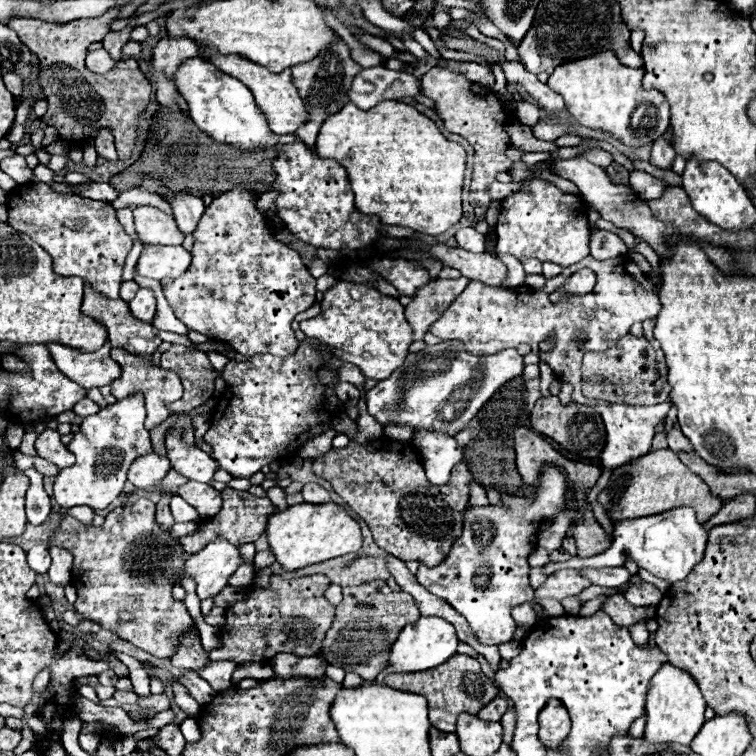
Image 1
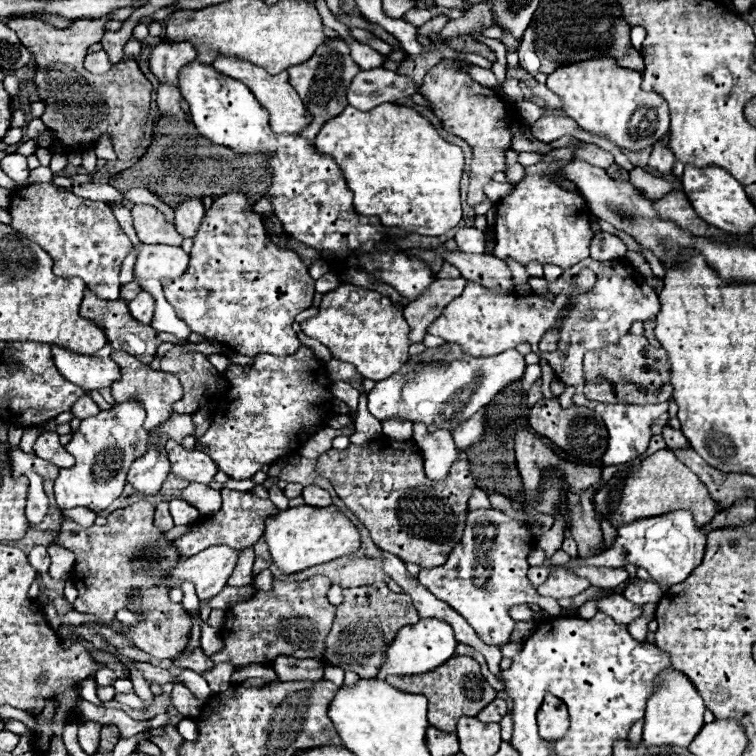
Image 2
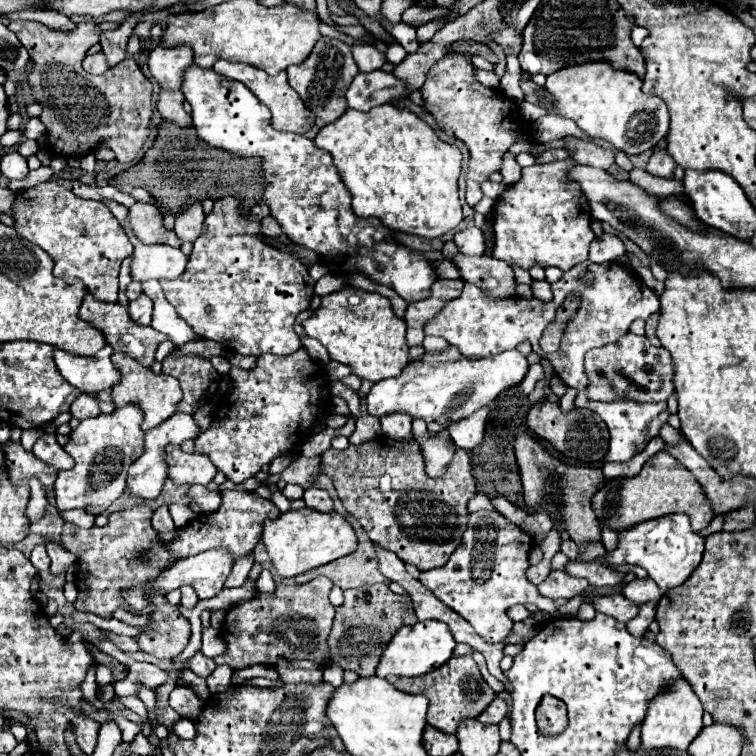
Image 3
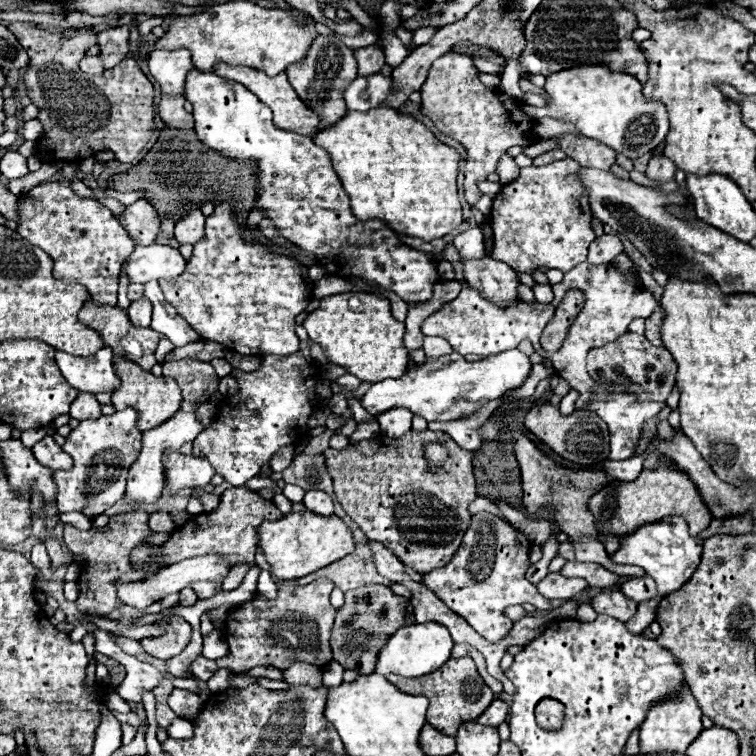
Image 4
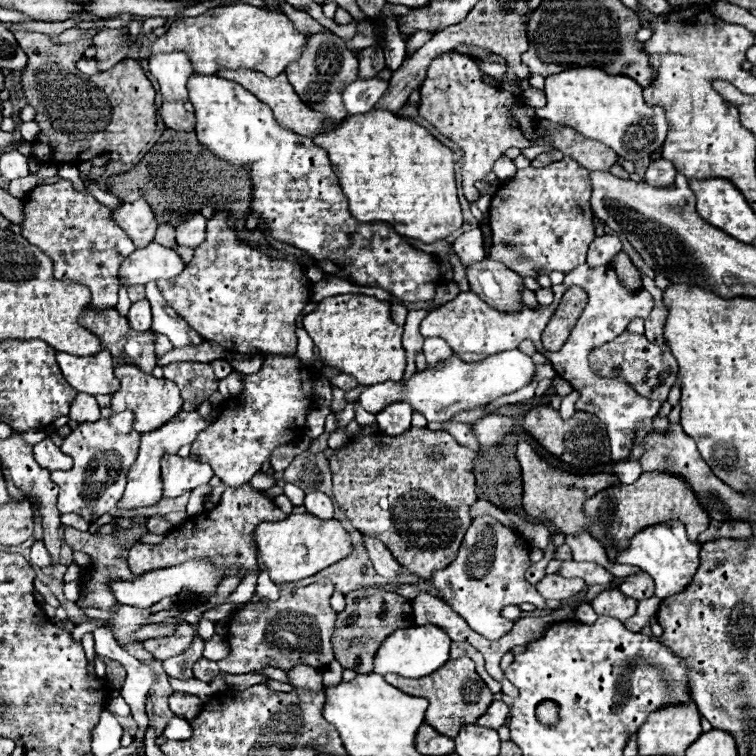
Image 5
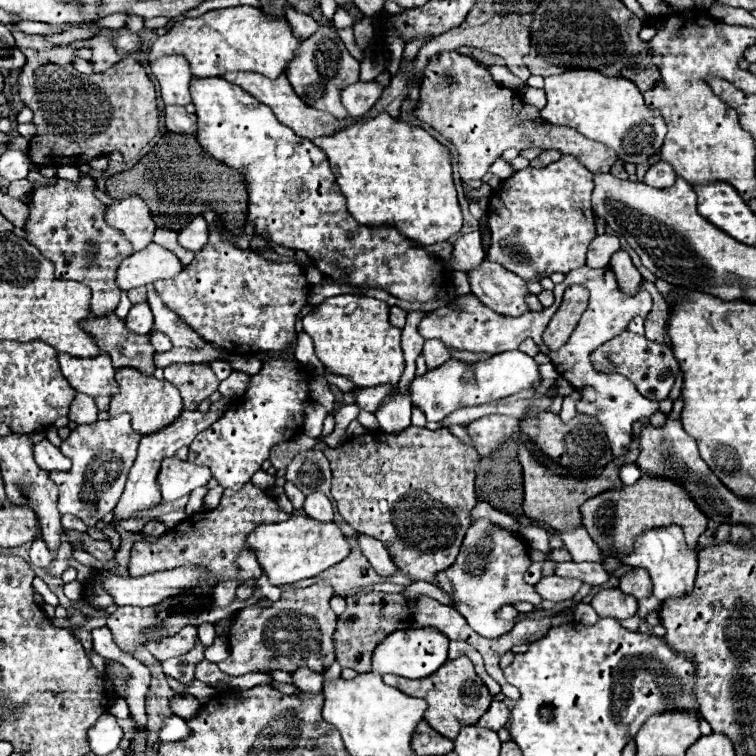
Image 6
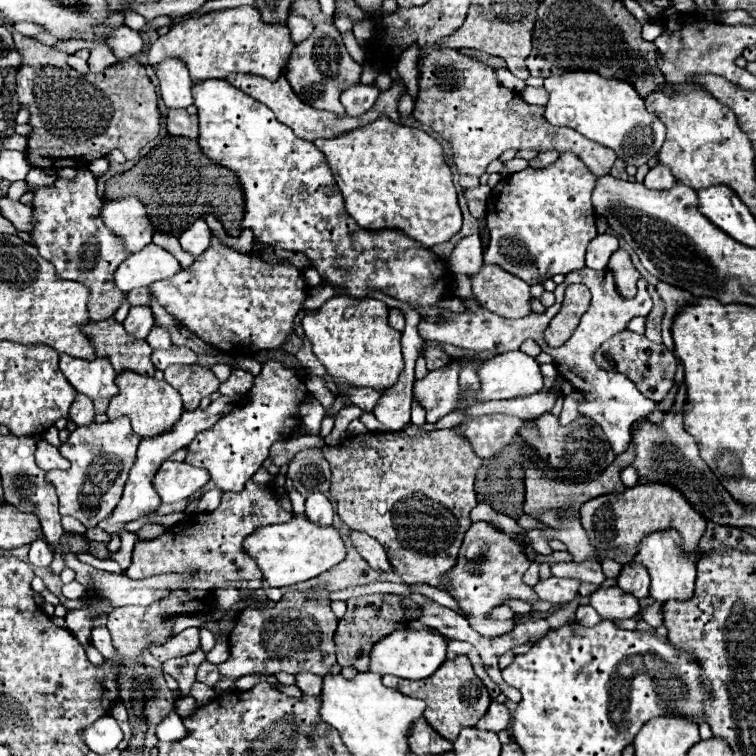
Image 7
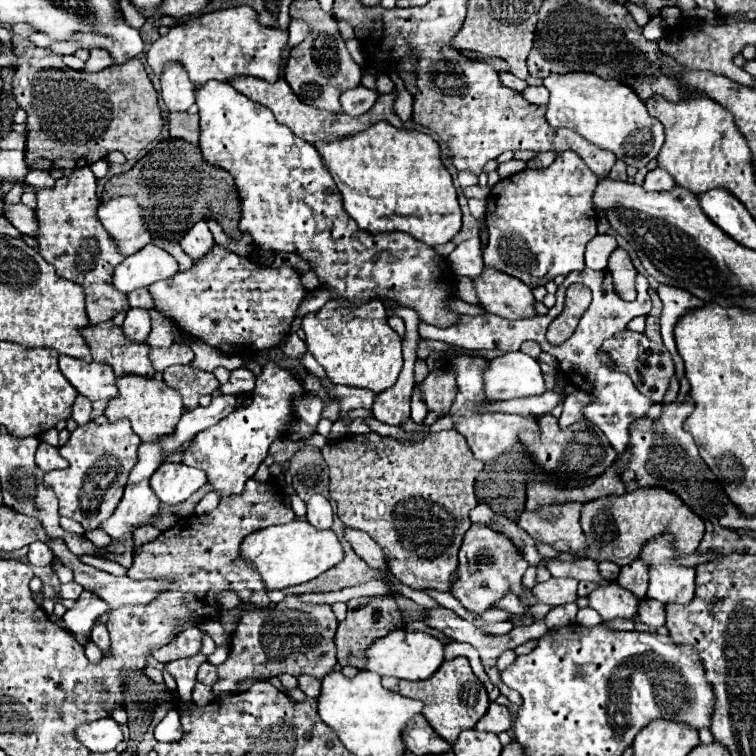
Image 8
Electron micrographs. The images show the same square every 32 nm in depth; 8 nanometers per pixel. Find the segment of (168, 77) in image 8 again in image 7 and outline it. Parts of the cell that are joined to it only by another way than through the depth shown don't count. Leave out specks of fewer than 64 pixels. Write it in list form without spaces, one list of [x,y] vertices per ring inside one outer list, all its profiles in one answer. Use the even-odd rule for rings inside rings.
[[[166,58],[154,68],[160,80],[160,94],[168,108],[188,108],[192,100],[190,72],[180,58]]]

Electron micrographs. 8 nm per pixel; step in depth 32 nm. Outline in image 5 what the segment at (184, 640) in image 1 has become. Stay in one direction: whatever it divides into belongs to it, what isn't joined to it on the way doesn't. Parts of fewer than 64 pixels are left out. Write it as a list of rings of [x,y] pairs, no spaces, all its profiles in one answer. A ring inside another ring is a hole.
[[[200,658],[198,662],[194,662],[194,678],[202,680],[202,682],[210,682],[218,674],[220,674],[220,668],[216,666],[216,662],[206,660],[206,658]]]

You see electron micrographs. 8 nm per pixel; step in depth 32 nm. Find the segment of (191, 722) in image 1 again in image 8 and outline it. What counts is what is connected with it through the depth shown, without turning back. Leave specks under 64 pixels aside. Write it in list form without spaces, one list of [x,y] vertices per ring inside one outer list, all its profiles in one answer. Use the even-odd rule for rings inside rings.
[[[170,710],[166,718],[154,728],[154,736],[158,742],[178,742],[182,738],[180,714],[176,710]]]

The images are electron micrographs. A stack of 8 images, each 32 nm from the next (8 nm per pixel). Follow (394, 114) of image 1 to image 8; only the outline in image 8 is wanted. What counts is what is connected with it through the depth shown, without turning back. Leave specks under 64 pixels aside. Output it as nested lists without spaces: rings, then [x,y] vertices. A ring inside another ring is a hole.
[[[386,120],[372,124],[364,132],[346,136],[344,140],[334,142],[318,142],[318,152],[326,168],[330,170],[342,198],[346,212],[356,220],[360,228],[366,232],[406,232],[412,238],[428,244],[438,246],[450,242],[462,226],[462,210],[458,206],[456,188],[452,184],[452,176],[442,164],[442,150],[438,142],[434,142],[428,134],[408,130],[408,128],[394,128]]]

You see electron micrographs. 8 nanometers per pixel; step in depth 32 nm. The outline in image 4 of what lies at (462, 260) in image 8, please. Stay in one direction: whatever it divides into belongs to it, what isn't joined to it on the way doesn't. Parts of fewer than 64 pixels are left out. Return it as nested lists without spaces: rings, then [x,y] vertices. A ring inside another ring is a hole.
[[[470,228],[454,238],[454,246],[462,258],[482,258],[484,256],[484,236],[480,228]]]

